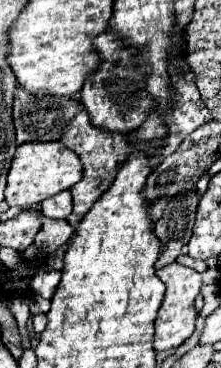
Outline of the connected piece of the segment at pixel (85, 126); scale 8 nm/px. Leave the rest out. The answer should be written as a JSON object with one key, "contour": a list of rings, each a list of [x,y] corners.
{"contour":[[[81,103],[77,107],[77,115],[71,119],[71,123],[61,133],[61,141],[65,147],[69,147],[71,151],[75,151],[79,155],[81,165],[83,165],[83,179],[69,189],[73,195],[73,213],[67,217],[67,221],[71,225],[77,225],[79,219],[91,209],[95,199],[111,185],[117,165],[123,163],[123,157],[127,155],[127,141],[125,141],[123,133],[95,127],[89,119],[89,113],[83,109]]]}

